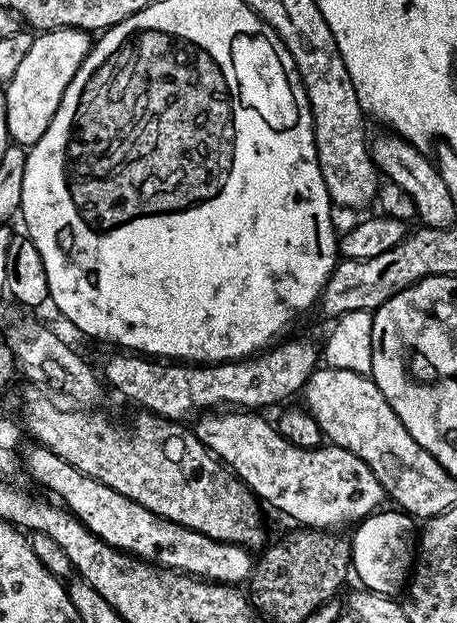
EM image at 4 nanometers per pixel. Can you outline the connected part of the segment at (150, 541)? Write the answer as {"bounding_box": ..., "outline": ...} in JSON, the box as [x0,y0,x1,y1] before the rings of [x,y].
{"bounding_box":[24,446,256,586],"outline":[[[33,446],[26,452],[24,468],[36,483],[55,492],[57,499],[70,513],[81,522],[92,534],[96,534],[105,544],[120,552],[125,552],[151,566],[161,566],[178,574],[193,576],[211,584],[233,584],[242,586],[251,579],[256,567],[256,560],[251,549],[240,544],[220,542],[216,538],[208,538],[191,528],[180,526],[161,514],[152,514],[140,502],[132,502],[112,486],[104,486],[96,478],[86,476],[76,466],[64,462],[52,450],[41,446]]]}

